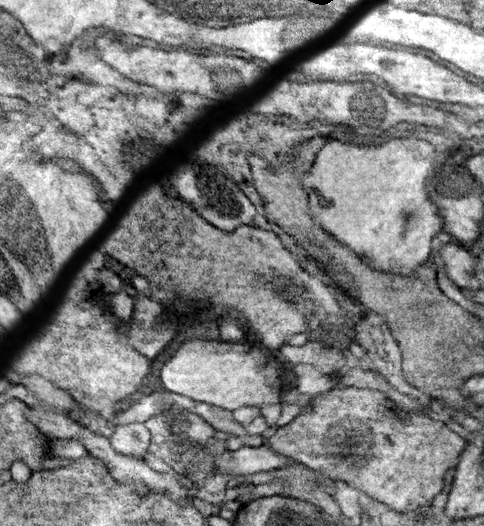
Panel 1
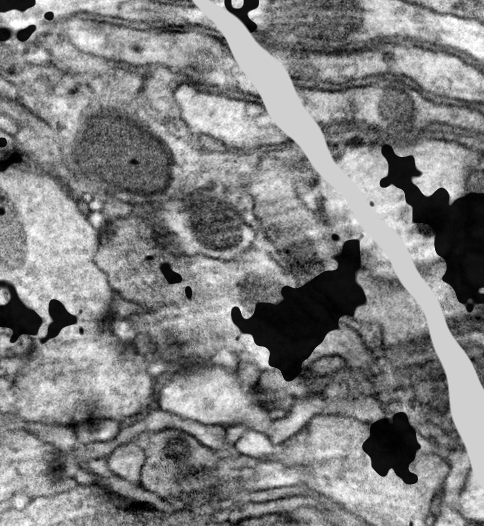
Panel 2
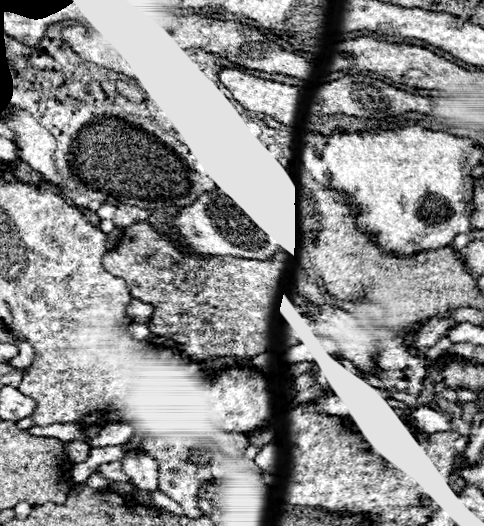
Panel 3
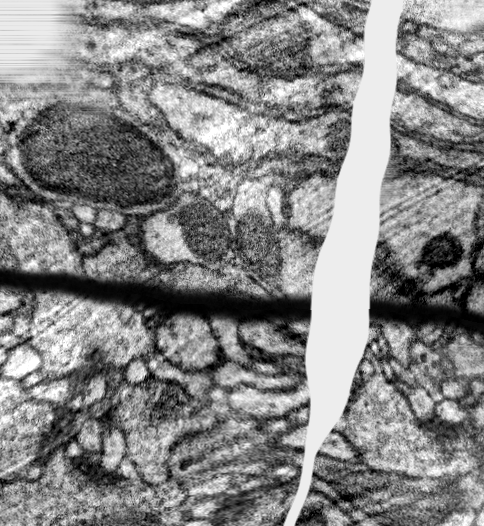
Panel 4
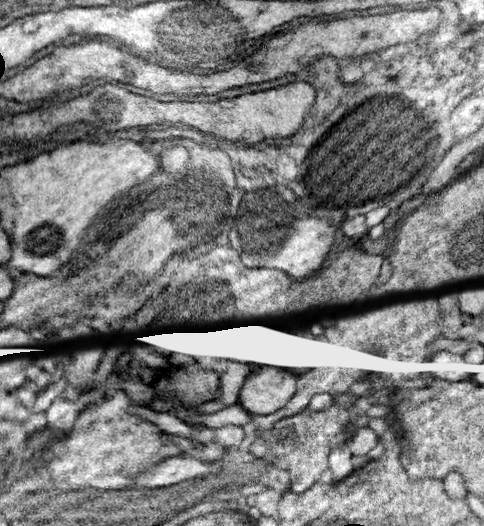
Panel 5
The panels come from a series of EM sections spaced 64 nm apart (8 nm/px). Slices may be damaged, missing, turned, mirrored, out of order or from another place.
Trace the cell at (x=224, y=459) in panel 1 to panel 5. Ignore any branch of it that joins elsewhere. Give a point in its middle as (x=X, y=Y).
(x=170, y=472)

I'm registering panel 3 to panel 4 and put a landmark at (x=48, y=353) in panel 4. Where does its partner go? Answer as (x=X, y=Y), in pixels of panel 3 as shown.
(x=46, y=399)

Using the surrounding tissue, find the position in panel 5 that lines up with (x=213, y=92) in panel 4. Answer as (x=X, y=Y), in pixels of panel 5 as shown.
(x=253, y=90)

